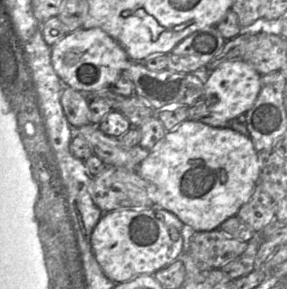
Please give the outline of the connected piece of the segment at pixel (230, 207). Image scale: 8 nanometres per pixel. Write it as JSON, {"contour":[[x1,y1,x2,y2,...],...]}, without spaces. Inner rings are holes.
{"contour":[[185,120,149,151,140,163,137,173,148,182,148,195,154,206,175,214,191,232,219,229,227,219,236,216,239,209,251,198,259,182,262,157,249,136,230,127,213,127,199,120]]}

